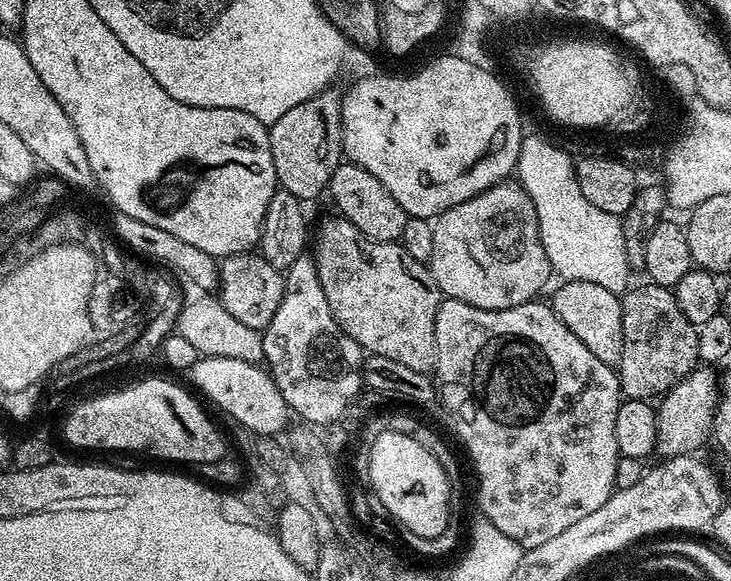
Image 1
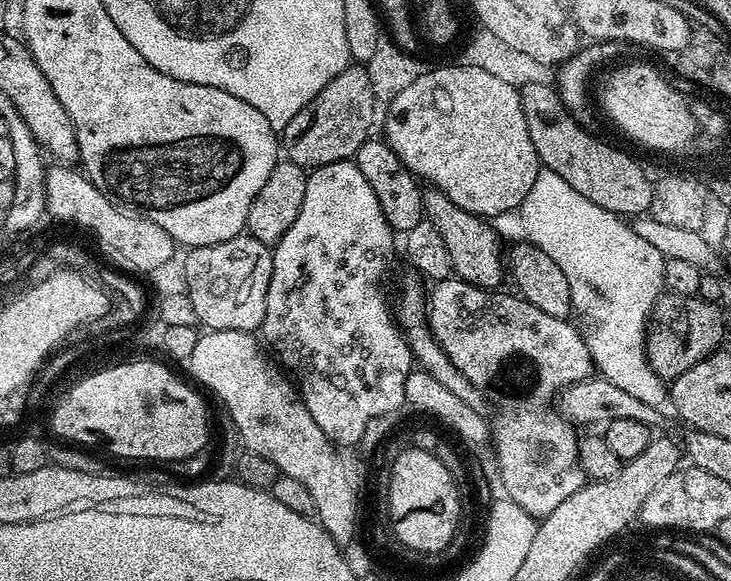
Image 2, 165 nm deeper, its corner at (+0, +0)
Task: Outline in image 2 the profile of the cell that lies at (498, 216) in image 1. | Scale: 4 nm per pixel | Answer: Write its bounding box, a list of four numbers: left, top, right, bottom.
[424,190,506,290]

